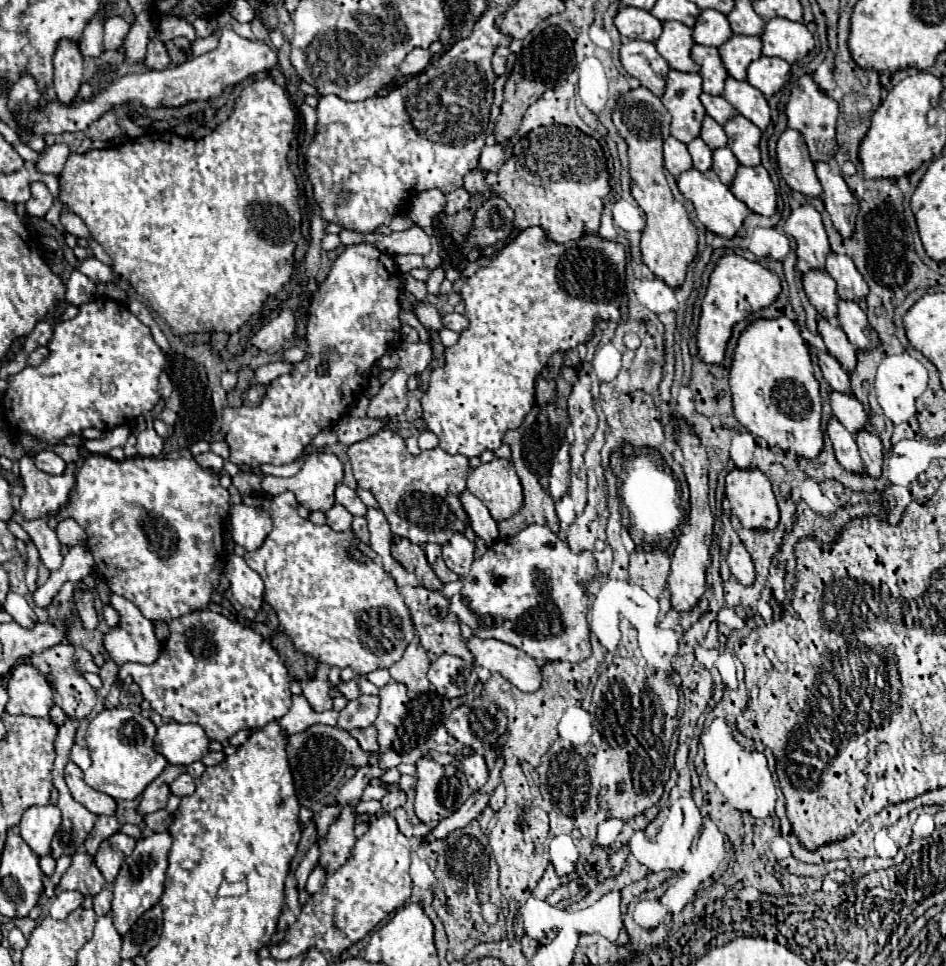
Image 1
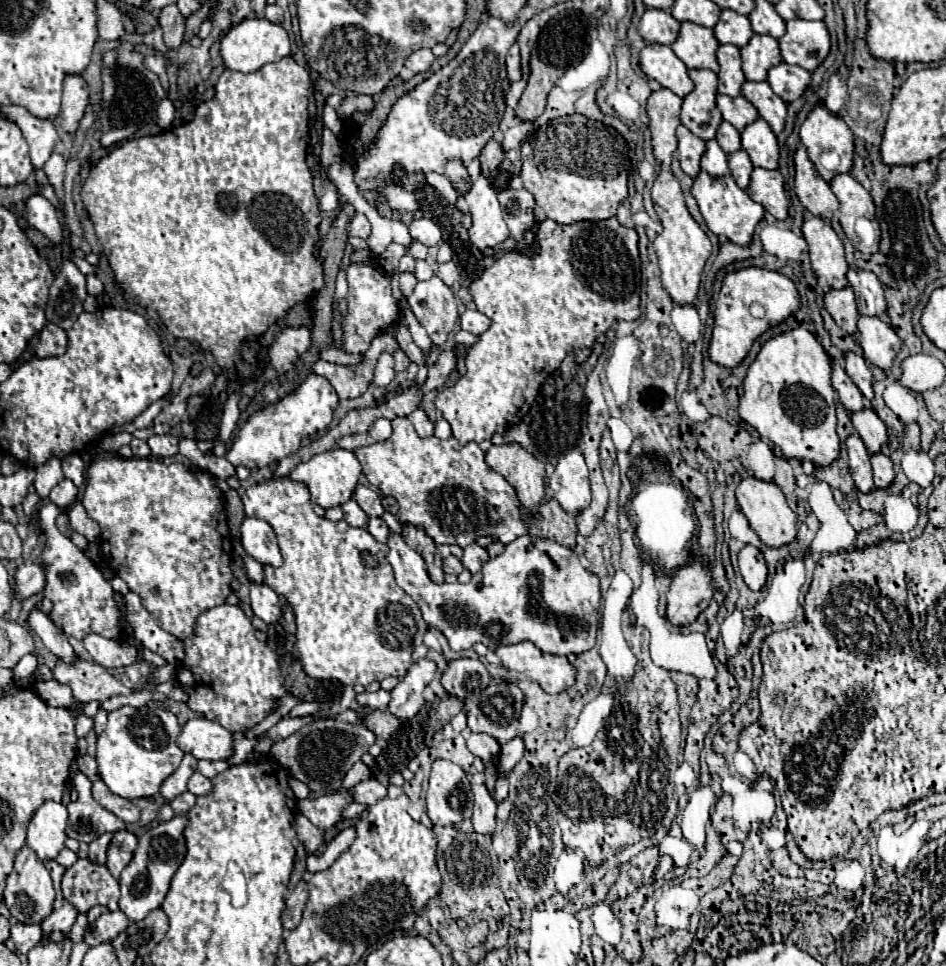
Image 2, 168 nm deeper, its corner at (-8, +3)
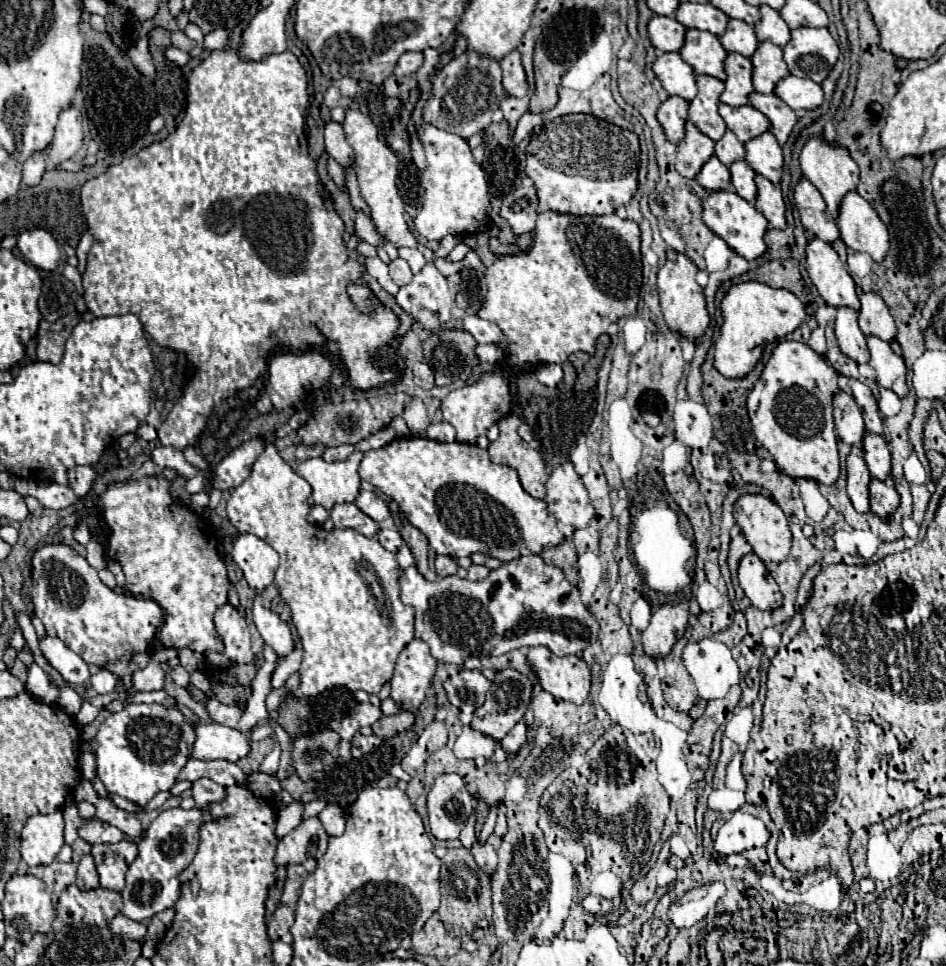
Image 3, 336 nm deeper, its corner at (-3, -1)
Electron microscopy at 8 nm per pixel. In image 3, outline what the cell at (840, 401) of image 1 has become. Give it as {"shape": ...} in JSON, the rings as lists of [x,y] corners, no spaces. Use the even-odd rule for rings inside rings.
{"shape":[[[871,431],[863,435],[863,459],[871,471],[871,477],[885,481],[891,473],[891,453],[887,441]]]}

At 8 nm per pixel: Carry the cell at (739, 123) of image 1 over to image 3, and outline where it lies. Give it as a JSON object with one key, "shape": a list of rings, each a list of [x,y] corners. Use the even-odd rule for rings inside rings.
{"shape":[[[765,131],[759,137],[753,137],[745,143],[745,161],[753,167],[755,173],[767,177],[773,183],[781,181],[781,167],[783,167],[783,151],[773,137],[773,133]]]}

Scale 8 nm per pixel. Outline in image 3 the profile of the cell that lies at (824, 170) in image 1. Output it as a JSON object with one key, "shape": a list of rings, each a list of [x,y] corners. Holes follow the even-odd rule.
{"shape":[[[849,191],[841,199],[835,223],[847,247],[869,253],[873,261],[883,261],[889,249],[889,233],[877,211],[857,191]]]}

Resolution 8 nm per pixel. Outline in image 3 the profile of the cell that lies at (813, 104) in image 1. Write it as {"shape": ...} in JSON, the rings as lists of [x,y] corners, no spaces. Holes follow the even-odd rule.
{"shape":[[[813,135],[809,137],[809,141],[805,143],[805,147],[801,149],[801,155],[799,155],[799,165],[801,165],[801,171],[803,175],[821,191],[825,203],[827,203],[827,209],[831,211],[833,217],[837,217],[837,211],[839,211],[839,201],[843,199],[843,195],[851,189],[857,187],[857,181],[859,181],[859,167],[857,163],[851,159],[849,151],[839,145],[839,143],[829,143],[825,141],[821,135]]]}

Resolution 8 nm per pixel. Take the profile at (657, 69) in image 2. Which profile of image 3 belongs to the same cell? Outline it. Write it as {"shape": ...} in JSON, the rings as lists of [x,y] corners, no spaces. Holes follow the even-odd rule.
{"shape":[[[661,53],[653,63],[653,73],[669,95],[691,101],[697,95],[695,73],[679,53]]]}

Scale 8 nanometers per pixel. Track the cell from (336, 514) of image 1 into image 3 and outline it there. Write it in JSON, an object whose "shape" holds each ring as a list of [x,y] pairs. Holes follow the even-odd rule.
{"shape":[[[341,503],[341,505],[335,505],[331,511],[329,511],[333,523],[337,529],[355,529],[359,533],[363,533],[365,537],[373,537],[379,529],[379,523],[373,523],[371,517],[367,517],[365,513],[361,513],[357,509],[355,503]]]}

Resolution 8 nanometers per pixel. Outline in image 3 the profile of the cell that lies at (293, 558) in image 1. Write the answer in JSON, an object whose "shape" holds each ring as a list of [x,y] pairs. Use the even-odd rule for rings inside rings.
{"shape":[[[269,443],[251,475],[231,491],[227,515],[239,533],[257,535],[281,557],[273,587],[289,605],[301,639],[301,695],[315,697],[331,687],[379,693],[391,681],[401,649],[415,639],[413,609],[399,599],[395,553],[353,529],[325,531],[309,523],[309,495],[311,485]]]}

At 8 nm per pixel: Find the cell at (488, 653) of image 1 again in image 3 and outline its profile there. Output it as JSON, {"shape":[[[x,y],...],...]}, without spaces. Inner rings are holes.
{"shape":[[[531,647],[527,663],[541,687],[557,699],[581,705],[591,689],[591,673],[583,659],[575,655],[553,655],[545,647]]]}

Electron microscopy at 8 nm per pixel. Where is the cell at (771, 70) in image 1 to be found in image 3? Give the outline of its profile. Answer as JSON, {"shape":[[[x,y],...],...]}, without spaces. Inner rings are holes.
{"shape":[[[795,75],[783,77],[775,85],[775,95],[785,101],[793,111],[799,109],[817,109],[823,103],[823,91],[821,85],[817,85],[811,79],[801,79]]]}

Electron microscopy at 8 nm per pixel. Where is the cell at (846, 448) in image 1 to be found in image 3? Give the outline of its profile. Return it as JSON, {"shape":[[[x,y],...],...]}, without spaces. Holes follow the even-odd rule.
{"shape":[[[851,453],[847,457],[847,493],[859,513],[869,511],[869,481],[871,475],[863,457]]]}

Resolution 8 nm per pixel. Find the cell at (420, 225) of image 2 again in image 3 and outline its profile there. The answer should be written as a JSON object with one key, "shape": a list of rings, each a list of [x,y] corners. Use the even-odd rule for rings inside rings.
{"shape":[[[429,127],[423,133],[423,147],[427,155],[427,169],[421,175],[425,187],[425,203],[415,217],[415,229],[429,241],[439,241],[447,233],[477,233],[487,229],[489,187],[485,173],[475,165],[467,141],[453,137],[437,127]]]}

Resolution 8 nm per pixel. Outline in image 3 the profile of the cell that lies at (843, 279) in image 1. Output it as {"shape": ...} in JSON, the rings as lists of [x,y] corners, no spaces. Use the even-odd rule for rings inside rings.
{"shape":[[[861,291],[859,301],[861,301],[861,309],[857,311],[857,315],[859,315],[861,331],[865,335],[875,335],[883,341],[893,341],[897,327],[895,327],[895,321],[891,317],[885,301],[873,291],[869,291],[869,293]]]}

